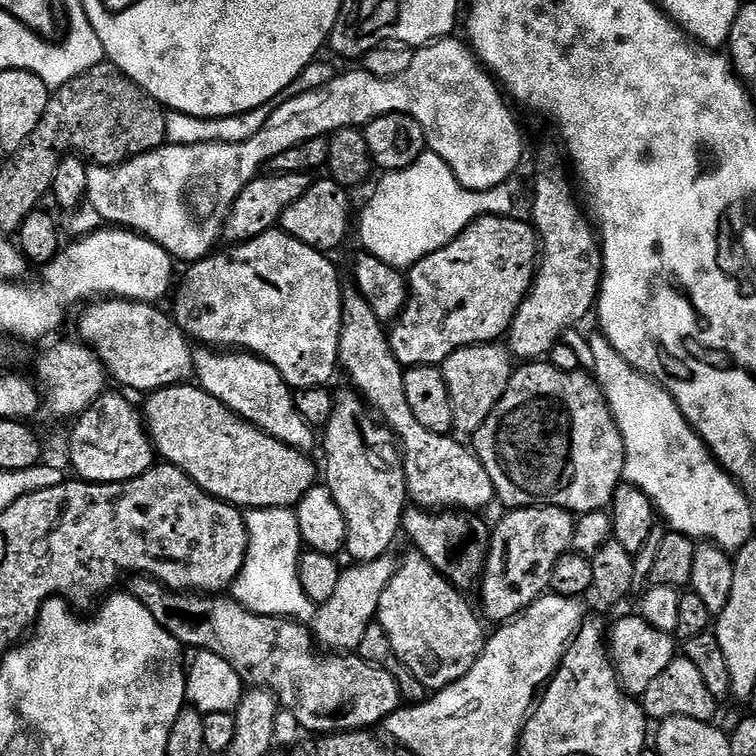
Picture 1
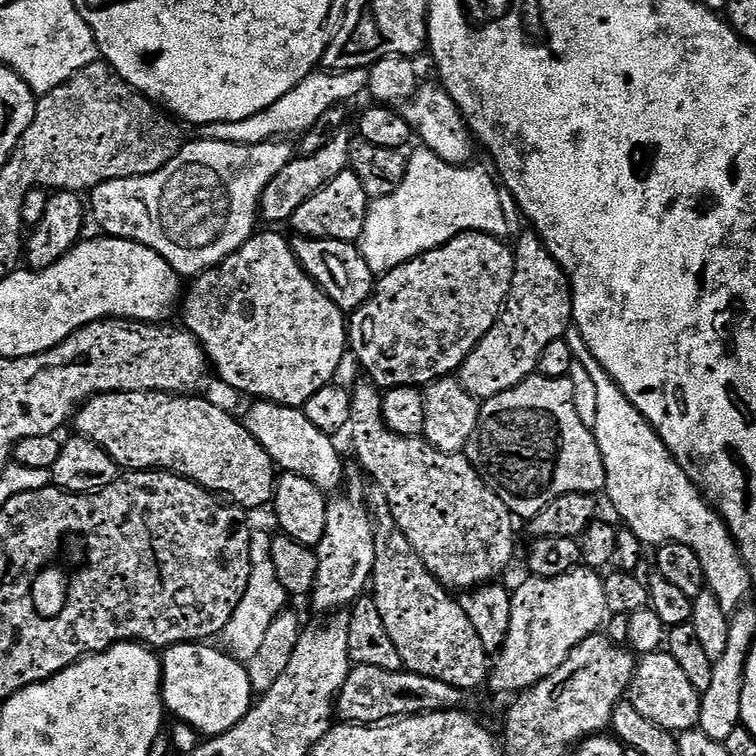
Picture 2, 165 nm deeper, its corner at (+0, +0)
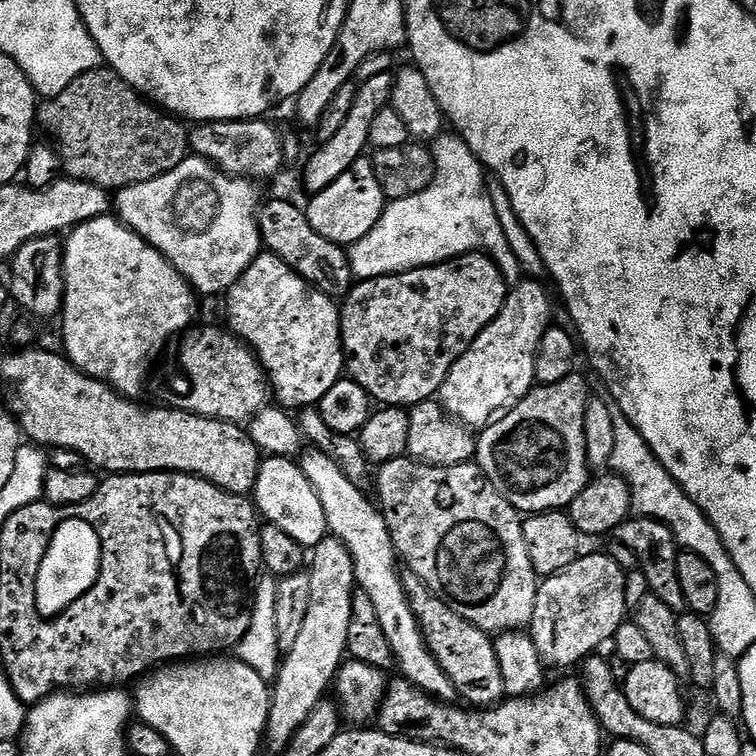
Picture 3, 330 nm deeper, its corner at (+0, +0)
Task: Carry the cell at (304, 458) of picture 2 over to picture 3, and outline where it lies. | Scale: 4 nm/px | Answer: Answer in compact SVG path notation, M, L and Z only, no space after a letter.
M305 451L299 457L298 463L306 474L310 486L314 486L318 502L322 502L329 533L339 538L346 546L346 550L350 550L359 591L365 592L370 602L374 602L378 622L387 640L390 641L390 650L394 650L399 675L438 700L455 701L458 693L454 682L446 678L446 670L442 670L434 654L430 654L420 623L414 618L414 610L404 589L402 568L398 563L392 535L384 521L384 513L374 503L373 497L368 492L358 490L358 486L354 486L354 482L350 482L350 478L342 474L338 462L331 460L325 452Z

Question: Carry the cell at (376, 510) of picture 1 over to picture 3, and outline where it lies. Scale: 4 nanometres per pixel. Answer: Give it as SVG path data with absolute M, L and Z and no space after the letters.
M331 534L311 549L307 574L310 578L310 610L306 610L306 619L294 646L283 653L280 671L276 673L270 692L266 740L272 743L274 751L280 753L292 743L297 730L333 687L336 673L346 659L352 596L358 591L350 550L346 550L344 543Z

